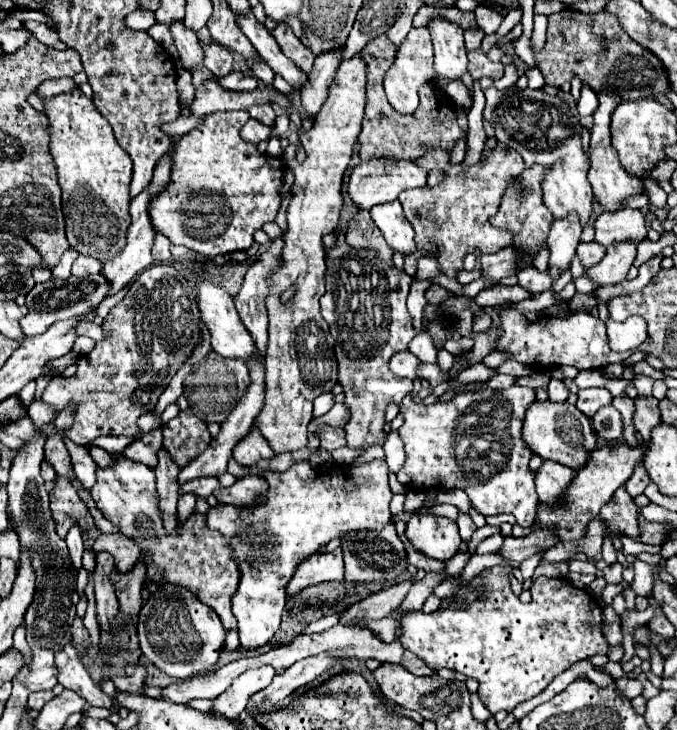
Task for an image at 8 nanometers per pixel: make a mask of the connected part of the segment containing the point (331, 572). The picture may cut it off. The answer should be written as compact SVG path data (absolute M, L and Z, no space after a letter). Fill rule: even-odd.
M335 549L325 555L315 553L313 557L305 559L301 567L297 567L293 579L289 581L289 595L299 593L303 587L317 585L323 581L343 581L343 575L345 575L345 565L341 549Z

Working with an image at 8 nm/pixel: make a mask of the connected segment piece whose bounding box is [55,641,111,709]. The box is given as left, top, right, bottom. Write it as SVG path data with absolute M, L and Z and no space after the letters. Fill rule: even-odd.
M70 641L55 655L55 667L57 667L57 679L65 689L79 693L93 707L111 709L111 699L101 691L99 685L93 683L93 679L85 671L78 652Z

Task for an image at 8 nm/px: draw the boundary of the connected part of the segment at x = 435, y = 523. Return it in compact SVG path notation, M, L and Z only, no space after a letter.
M413 515L407 523L405 535L413 547L437 561L449 561L453 555L457 555L457 551L461 551L463 545L457 523L445 517Z

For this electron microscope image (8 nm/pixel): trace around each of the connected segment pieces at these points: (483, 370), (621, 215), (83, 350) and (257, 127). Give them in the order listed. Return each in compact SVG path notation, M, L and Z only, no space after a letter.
M476 363L472 367L463 370L458 377L449 381L449 385L452 387L456 384L487 381L495 375L497 375L497 373L493 369L486 367L483 363Z
M625 207L615 215L601 213L595 219L595 241L609 247L621 241L633 241L639 245L647 239L647 227L639 209Z
M78 336L72 348L72 351L77 354L87 355L87 353L90 353L94 347L95 342L91 338L88 338L86 336Z
M249 119L245 123L245 127L241 129L241 137L249 143L259 143L259 141L267 139L269 135L271 135L271 129L267 125L263 125L261 121L257 121L257 119Z

